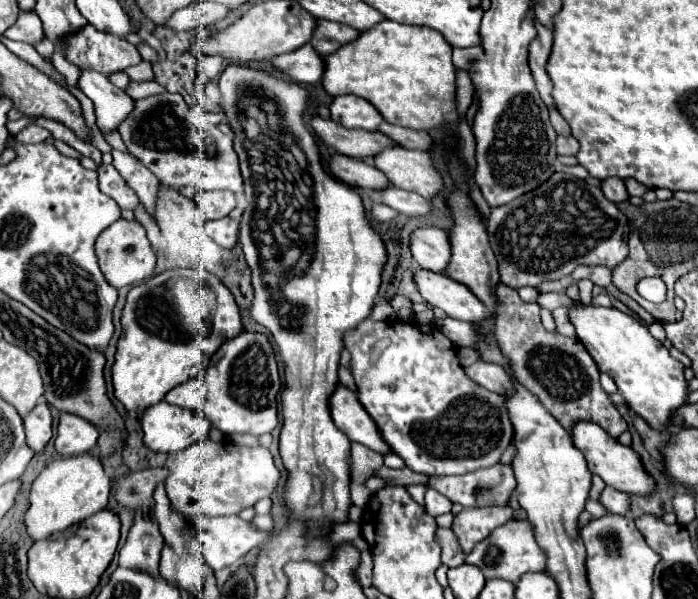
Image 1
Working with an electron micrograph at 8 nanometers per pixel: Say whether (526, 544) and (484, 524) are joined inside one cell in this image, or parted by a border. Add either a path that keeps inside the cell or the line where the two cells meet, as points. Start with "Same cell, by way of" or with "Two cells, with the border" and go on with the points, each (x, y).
Two cells, with the border (466, 555), (469, 555), (479, 542), (490, 536), (495, 528), (514, 519)

